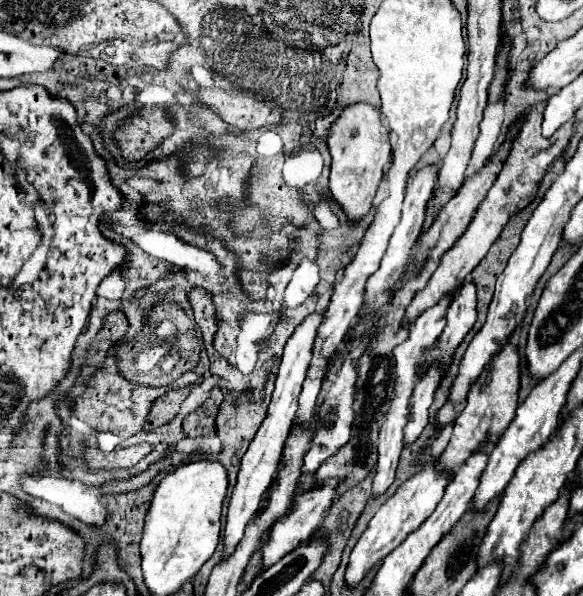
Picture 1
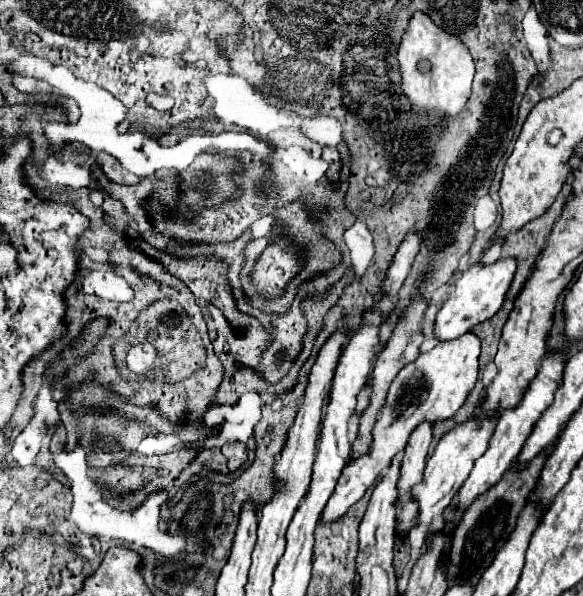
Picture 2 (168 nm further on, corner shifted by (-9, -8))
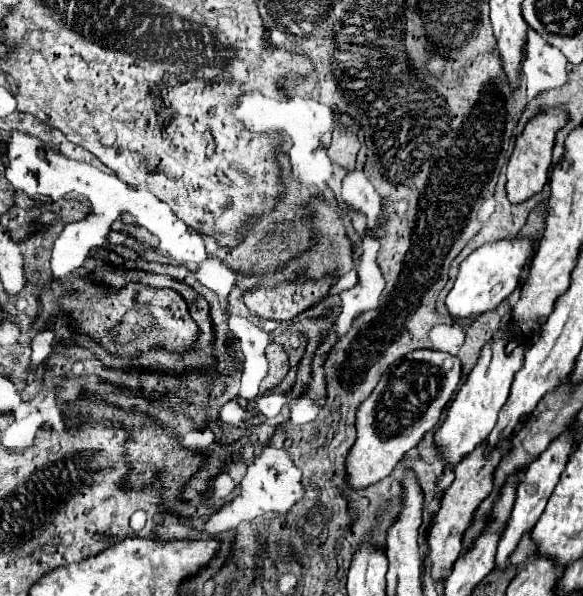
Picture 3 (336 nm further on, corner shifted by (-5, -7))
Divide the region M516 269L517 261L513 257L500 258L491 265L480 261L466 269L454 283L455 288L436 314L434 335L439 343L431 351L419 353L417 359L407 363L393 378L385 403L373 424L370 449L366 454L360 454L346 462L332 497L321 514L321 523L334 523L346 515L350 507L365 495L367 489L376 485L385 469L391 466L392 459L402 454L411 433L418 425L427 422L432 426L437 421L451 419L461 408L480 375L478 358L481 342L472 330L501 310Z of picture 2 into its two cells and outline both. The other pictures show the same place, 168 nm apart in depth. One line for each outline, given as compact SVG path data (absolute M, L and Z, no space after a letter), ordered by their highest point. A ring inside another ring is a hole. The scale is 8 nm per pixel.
M513 257L500 258L495 263L491 263L491 265L485 265L481 261L476 262L469 269L466 269L467 271L454 283L455 288L436 314L434 335L437 341L452 341L453 339L457 339L457 337L461 337L461 335L468 333L468 331L472 331L477 325L484 324L484 321L496 316L497 312L504 305L505 294L509 291L510 285L512 285L516 269L517 261Z
M468 331L452 341L438 342L431 351L419 353L417 359L407 363L393 378L385 403L373 424L370 449L366 454L360 454L346 462L332 497L321 514L321 523L334 523L346 515L350 507L365 495L367 489L376 485L385 469L391 466L392 459L402 454L411 433L418 425L427 422L432 426L437 421L451 419L466 401L480 375L480 339L472 331Z

